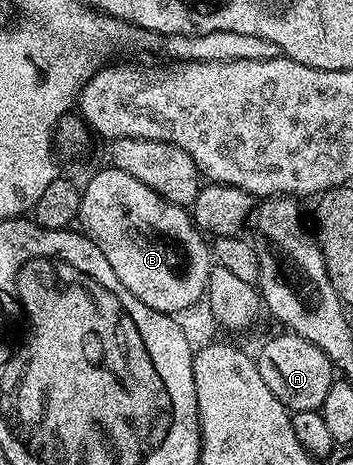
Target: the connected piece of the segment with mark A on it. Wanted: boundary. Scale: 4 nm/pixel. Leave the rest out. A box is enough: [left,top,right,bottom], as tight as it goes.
[256,333,336,411]

